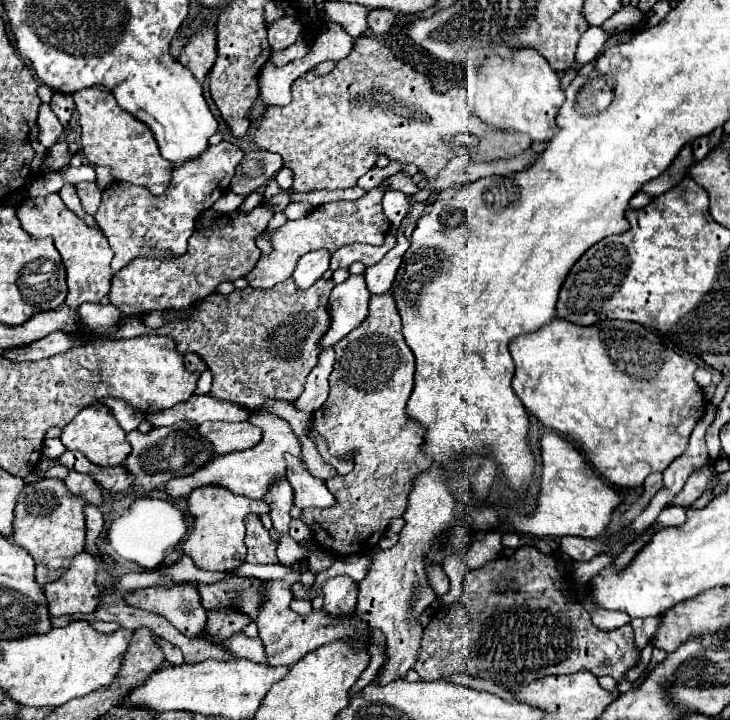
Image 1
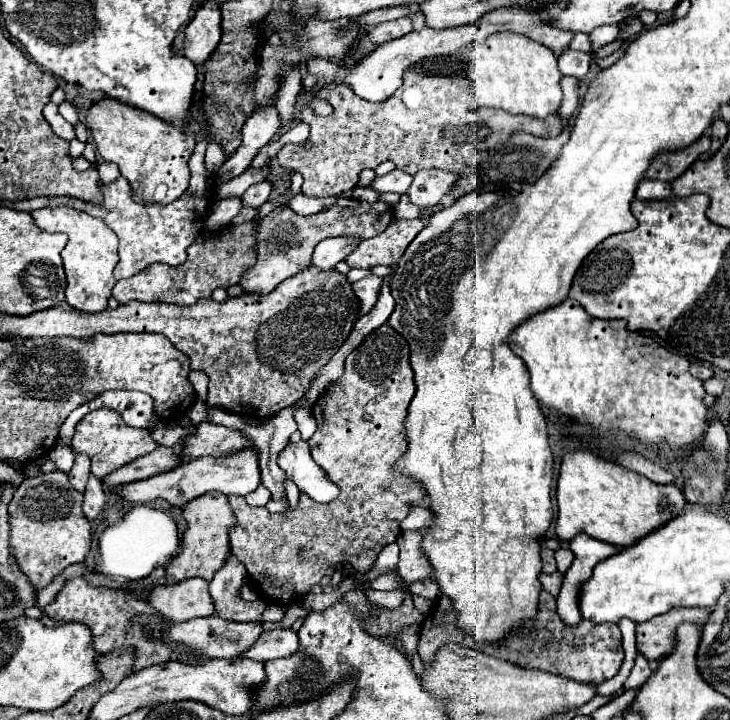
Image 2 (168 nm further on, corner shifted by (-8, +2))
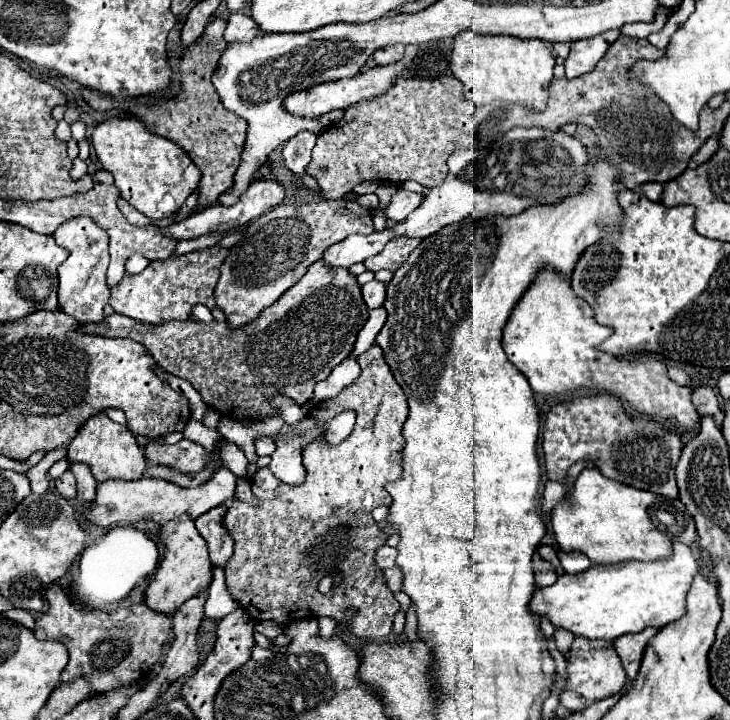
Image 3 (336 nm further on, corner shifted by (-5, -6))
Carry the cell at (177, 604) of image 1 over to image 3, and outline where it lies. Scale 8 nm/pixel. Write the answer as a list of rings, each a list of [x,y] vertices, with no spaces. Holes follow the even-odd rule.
[[[215,567],[213,569],[213,583],[209,587],[209,597],[205,603],[205,617],[213,619],[213,621],[221,621],[225,615],[229,615],[237,609],[241,609],[241,605],[227,589],[223,569]]]

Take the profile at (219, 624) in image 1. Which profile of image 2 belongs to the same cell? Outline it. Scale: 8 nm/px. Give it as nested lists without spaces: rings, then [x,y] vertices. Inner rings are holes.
[[[230,553],[226,559],[226,565],[218,569],[214,579],[210,581],[210,595],[216,603],[216,615],[226,619],[226,621],[238,621],[238,623],[248,623],[248,621],[260,621],[262,611],[266,609],[266,603],[262,599],[256,601],[242,601],[238,597],[240,589],[248,583],[246,579],[246,569],[244,565]]]

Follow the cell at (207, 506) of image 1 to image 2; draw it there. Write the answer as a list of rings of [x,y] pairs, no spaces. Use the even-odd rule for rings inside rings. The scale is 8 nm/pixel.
[[[206,493],[198,499],[192,499],[182,507],[182,517],[186,519],[186,531],[182,535],[182,551],[170,559],[166,565],[166,577],[170,583],[182,583],[192,577],[202,577],[212,581],[214,573],[224,565],[230,553],[230,539],[228,529],[234,527],[234,515],[226,495],[222,493]]]

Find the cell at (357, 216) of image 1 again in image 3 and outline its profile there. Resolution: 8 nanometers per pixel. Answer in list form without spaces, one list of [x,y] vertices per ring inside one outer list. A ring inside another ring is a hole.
[[[313,201],[301,207],[279,205],[249,223],[245,237],[231,247],[231,253],[221,265],[221,277],[215,287],[217,307],[223,309],[231,327],[249,323],[265,307],[275,303],[305,275],[311,263],[321,259],[321,253],[329,245],[353,233],[375,233],[371,213],[359,215],[357,207],[355,201]]]

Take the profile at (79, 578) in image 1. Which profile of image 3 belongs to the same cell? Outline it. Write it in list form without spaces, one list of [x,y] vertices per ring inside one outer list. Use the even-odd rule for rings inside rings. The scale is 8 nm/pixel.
[[[49,585],[45,599],[49,601],[49,609],[45,613],[41,613],[41,617],[37,619],[37,625],[33,629],[35,637],[39,639],[53,639],[53,641],[63,641],[69,649],[69,665],[63,673],[61,683],[67,683],[75,677],[87,677],[89,681],[93,681],[93,691],[101,693],[101,691],[109,691],[111,687],[119,687],[119,685],[129,685],[141,677],[147,675],[147,671],[161,661],[161,649],[163,645],[171,639],[173,633],[173,619],[171,615],[159,613],[149,609],[147,605],[139,603],[139,605],[131,605],[131,607],[119,607],[113,613],[103,613],[97,609],[89,609],[83,607],[79,603],[73,603],[69,599],[69,593],[59,587],[59,585]]]

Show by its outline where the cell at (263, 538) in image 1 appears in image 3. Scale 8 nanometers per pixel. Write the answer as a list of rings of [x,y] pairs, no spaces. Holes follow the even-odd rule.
[[[373,345],[371,349],[361,353],[357,357],[357,363],[361,367],[361,375],[351,385],[343,387],[343,391],[337,397],[315,405],[309,413],[315,417],[319,427],[325,427],[331,417],[353,409],[357,413],[357,425],[351,437],[347,437],[339,445],[329,445],[325,441],[325,435],[315,437],[303,451],[303,465],[307,469],[307,479],[303,485],[281,483],[273,477],[269,467],[259,469],[251,477],[253,493],[259,499],[259,505],[253,507],[249,503],[235,499],[227,509],[223,517],[223,527],[229,531],[229,535],[235,541],[235,553],[231,557],[231,563],[227,563],[225,577],[231,595],[255,621],[271,619],[275,623],[287,625],[307,615],[315,615],[315,617],[327,615],[333,617],[337,623],[343,623],[345,611],[355,609],[353,633],[359,639],[383,641],[389,637],[393,619],[401,605],[395,599],[393,591],[387,587],[383,571],[375,565],[375,551],[387,543],[387,535],[373,521],[371,511],[381,505],[387,507],[391,505],[391,497],[387,495],[383,485],[389,479],[397,479],[401,473],[401,447],[403,447],[401,427],[407,419],[409,409],[407,409],[407,397],[401,385],[395,381],[385,361],[383,349],[379,345]],[[329,571],[339,571],[345,579],[339,587],[333,587],[333,591],[325,595],[317,589],[317,585]]]

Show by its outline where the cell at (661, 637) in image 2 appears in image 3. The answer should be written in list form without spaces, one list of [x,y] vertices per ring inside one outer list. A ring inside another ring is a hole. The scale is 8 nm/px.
[[[647,627],[643,629],[641,633],[631,633],[631,635],[623,635],[619,639],[613,641],[615,645],[615,651],[617,655],[621,657],[621,663],[623,663],[623,669],[627,673],[627,679],[635,679],[637,673],[639,673],[639,667],[641,667],[641,661],[643,661],[643,653],[645,653],[645,647],[649,643],[651,637],[657,635],[659,629],[655,627]]]

